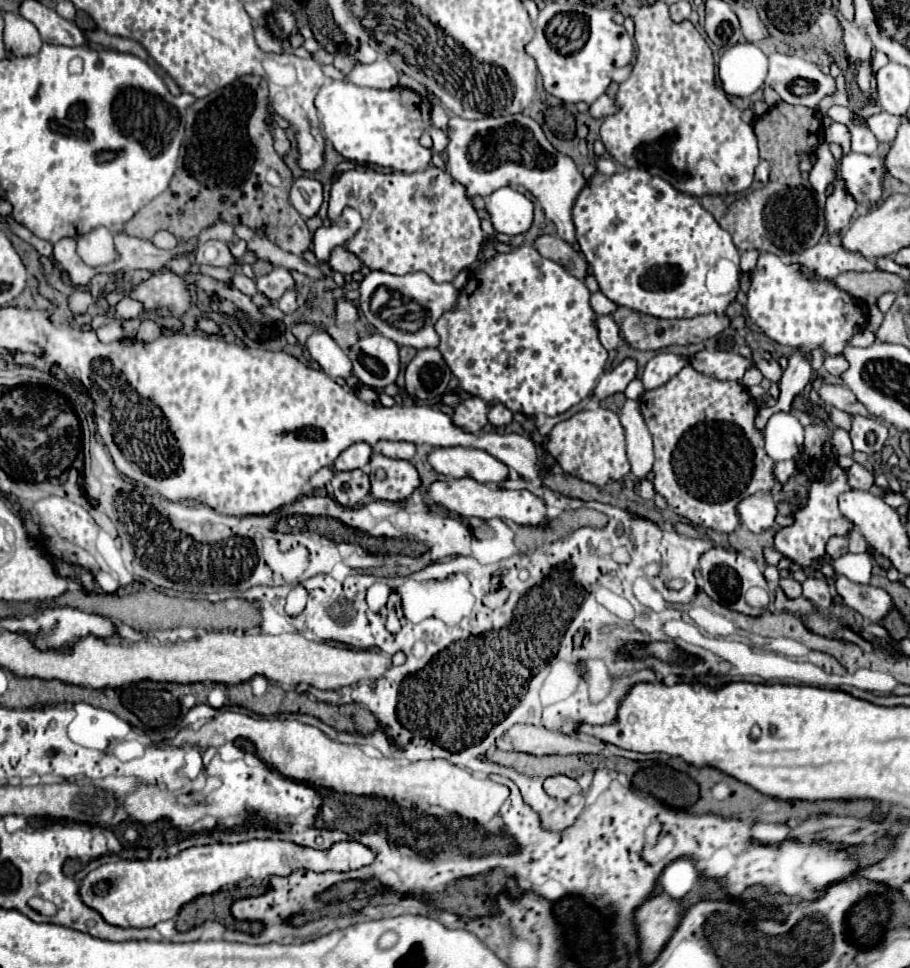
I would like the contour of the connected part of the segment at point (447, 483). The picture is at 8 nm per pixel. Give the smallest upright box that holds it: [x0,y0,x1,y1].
[427,477,551,525]

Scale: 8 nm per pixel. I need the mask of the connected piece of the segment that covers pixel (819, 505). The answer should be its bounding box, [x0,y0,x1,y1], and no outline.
[775,423,853,567]

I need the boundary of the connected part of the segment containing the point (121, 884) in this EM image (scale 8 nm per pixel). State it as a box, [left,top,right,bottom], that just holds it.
[81,839,377,927]

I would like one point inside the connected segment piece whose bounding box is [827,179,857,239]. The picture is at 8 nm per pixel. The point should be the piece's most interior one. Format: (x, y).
(840, 206)

